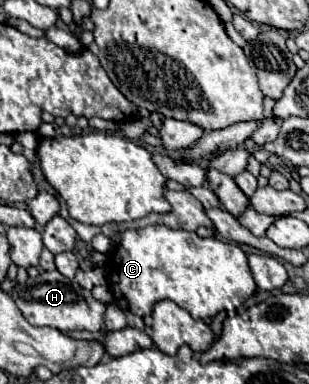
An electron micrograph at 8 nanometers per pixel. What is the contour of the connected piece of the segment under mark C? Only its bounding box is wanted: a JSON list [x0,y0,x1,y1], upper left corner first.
[107,224,257,320]

